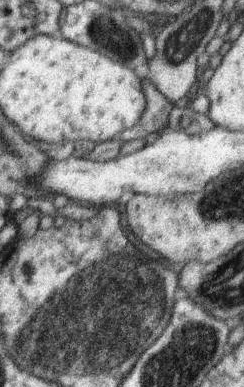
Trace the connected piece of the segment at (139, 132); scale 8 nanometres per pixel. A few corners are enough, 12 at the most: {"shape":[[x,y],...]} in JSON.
{"shape":[[142,81],[146,106],[124,143],[150,139],[168,127],[174,103],[153,82]]}

